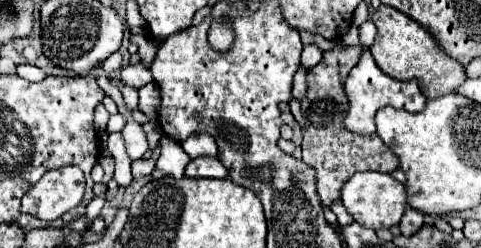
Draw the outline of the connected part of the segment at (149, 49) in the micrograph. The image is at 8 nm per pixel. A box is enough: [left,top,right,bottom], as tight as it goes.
[130,33,158,69]

